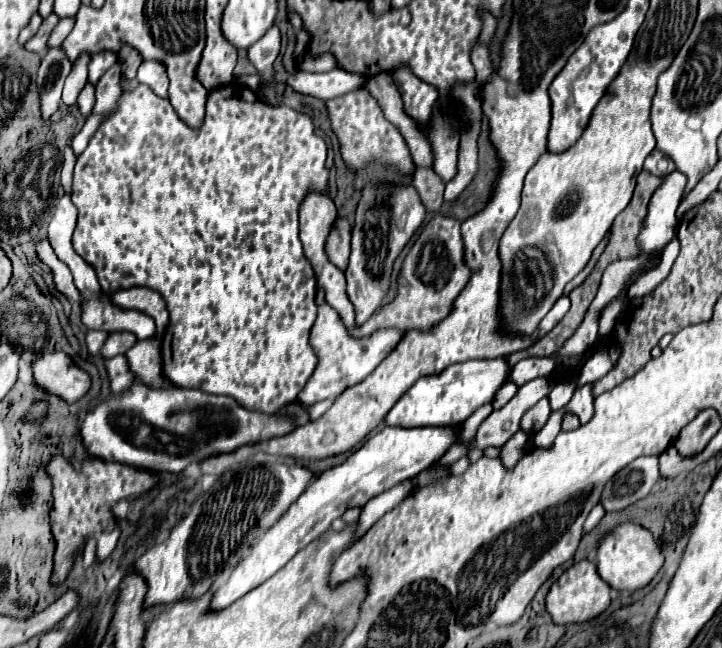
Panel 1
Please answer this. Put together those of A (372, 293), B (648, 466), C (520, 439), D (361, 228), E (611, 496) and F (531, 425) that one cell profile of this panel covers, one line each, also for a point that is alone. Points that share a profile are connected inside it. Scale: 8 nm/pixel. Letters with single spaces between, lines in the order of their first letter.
A D
B E
C
F

